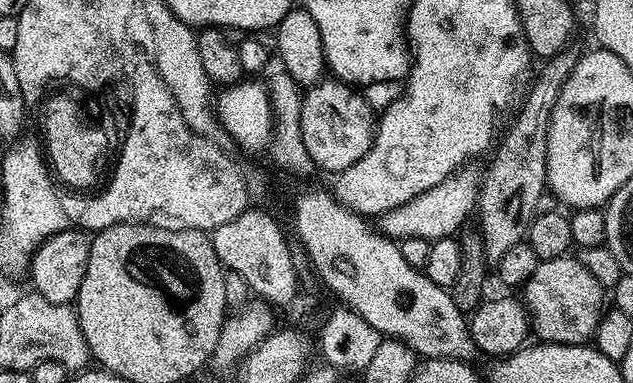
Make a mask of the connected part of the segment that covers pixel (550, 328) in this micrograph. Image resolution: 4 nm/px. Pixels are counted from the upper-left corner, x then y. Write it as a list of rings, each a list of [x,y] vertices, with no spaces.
[[[575,256],[540,262],[521,290],[534,337],[536,334],[540,343],[556,342],[562,346],[582,346],[594,339],[597,324],[605,313],[603,295],[603,286]]]

